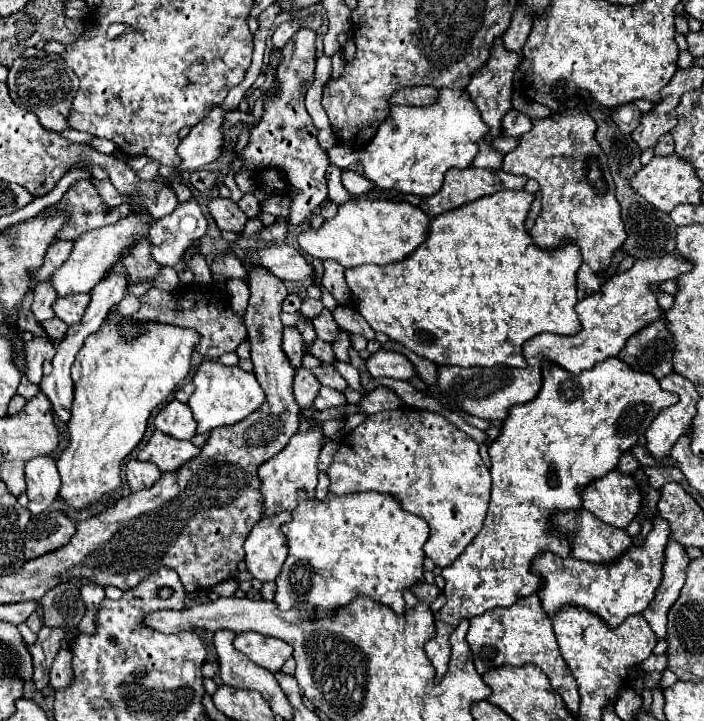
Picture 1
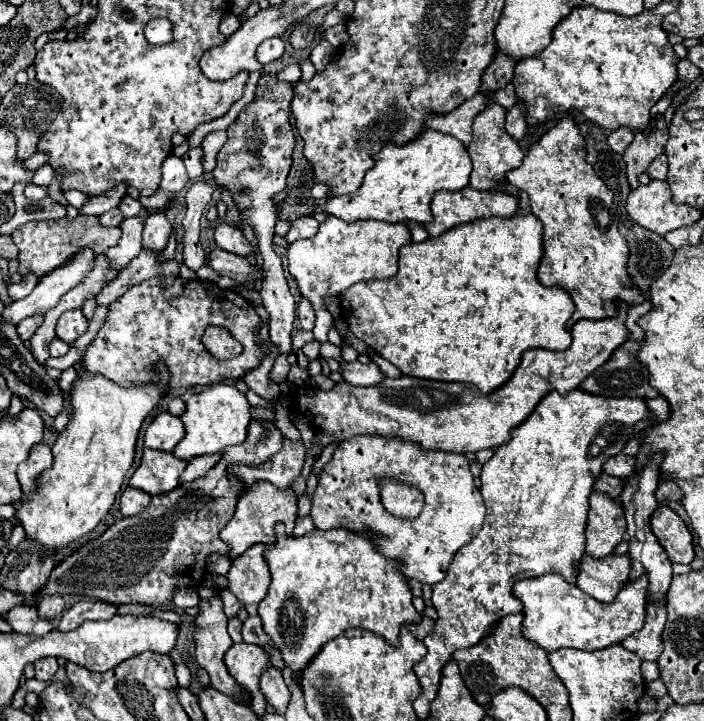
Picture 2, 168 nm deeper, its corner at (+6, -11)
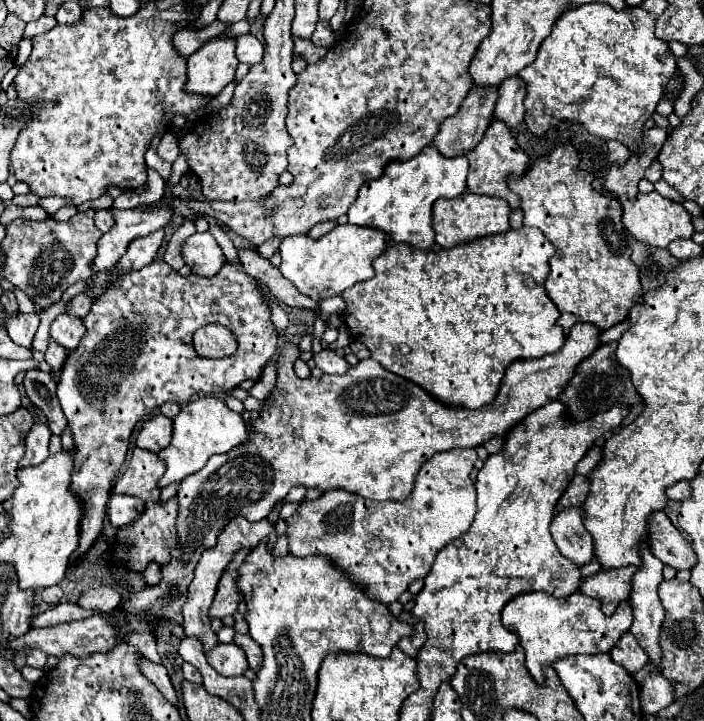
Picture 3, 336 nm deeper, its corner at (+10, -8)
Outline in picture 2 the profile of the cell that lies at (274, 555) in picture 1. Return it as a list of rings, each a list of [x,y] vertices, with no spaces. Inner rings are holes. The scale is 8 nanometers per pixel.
[[[254,544],[244,554],[232,560],[232,568],[226,574],[230,592],[244,604],[258,604],[268,592],[268,562],[264,562],[264,550],[272,544]]]

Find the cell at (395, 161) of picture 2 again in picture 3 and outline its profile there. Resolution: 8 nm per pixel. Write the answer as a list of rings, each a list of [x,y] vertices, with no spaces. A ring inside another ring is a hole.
[[[426,147],[410,161],[392,163],[384,169],[384,175],[376,181],[368,181],[360,187],[356,201],[348,209],[348,223],[358,227],[372,227],[384,231],[390,239],[388,245],[406,243],[422,251],[430,251],[434,245],[432,231],[432,205],[436,199],[458,197],[466,191],[468,161],[466,157],[442,157],[436,149]]]

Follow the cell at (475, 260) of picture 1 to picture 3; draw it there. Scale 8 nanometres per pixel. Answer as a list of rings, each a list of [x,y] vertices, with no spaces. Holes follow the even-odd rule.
[[[522,227],[518,231],[510,229],[508,233],[482,237],[482,239],[476,239],[472,243],[464,243],[460,247],[442,249],[442,251],[420,251],[420,249],[408,247],[408,245],[392,245],[374,261],[376,275],[372,279],[356,283],[354,287],[350,287],[342,293],[342,297],[348,305],[344,311],[344,321],[346,321],[352,337],[356,341],[364,343],[370,349],[370,357],[376,359],[384,369],[388,369],[390,373],[396,373],[408,381],[414,381],[426,393],[436,397],[436,401],[444,401],[444,405],[462,407],[462,409],[476,409],[476,407],[488,405],[488,401],[492,401],[496,397],[498,387],[500,387],[500,379],[512,361],[538,359],[538,357],[544,357],[548,353],[556,353],[564,345],[564,331],[556,323],[560,317],[560,311],[556,309],[556,305],[552,305],[552,299],[548,297],[548,293],[544,293],[544,281],[548,275],[548,261],[552,255],[554,255],[554,245],[536,227]]]

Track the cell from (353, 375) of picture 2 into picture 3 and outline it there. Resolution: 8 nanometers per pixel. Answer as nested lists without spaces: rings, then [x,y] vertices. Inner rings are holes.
[[[322,349],[320,353],[314,353],[314,361],[316,361],[316,367],[322,369],[324,373],[346,373],[350,367],[346,359],[336,355],[332,349]]]

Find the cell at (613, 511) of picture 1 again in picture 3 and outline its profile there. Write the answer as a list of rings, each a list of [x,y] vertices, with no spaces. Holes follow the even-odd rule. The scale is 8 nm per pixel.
[[[570,507],[560,511],[550,525],[550,533],[558,551],[576,565],[590,563],[594,557],[594,543],[582,525],[582,517],[584,513],[580,507]]]

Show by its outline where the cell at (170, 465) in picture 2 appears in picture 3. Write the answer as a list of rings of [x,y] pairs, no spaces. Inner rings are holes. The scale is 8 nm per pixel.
[[[134,449],[124,475],[114,483],[112,495],[132,495],[142,501],[156,501],[160,491],[156,483],[164,475],[164,465],[156,453]]]

